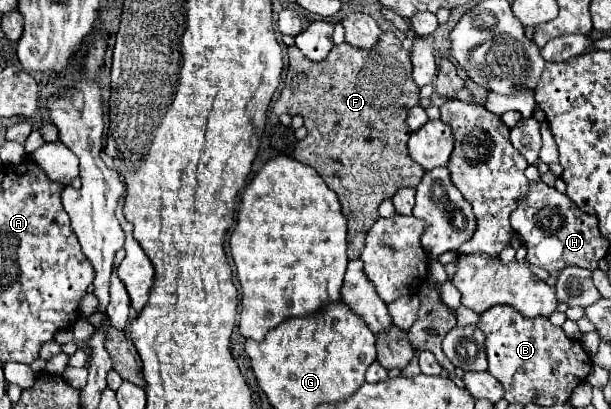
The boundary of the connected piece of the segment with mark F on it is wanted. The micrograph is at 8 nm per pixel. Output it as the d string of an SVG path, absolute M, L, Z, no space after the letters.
M385 33L383 41L367 53L353 49L347 43L333 47L325 61L311 61L303 57L295 47L289 47L289 71L285 77L285 89L281 91L273 113L301 115L305 119L307 137L297 143L293 157L305 165L315 167L321 179L337 193L347 217L347 257L357 259L365 245L367 229L379 219L377 207L381 201L391 199L401 187L417 187L425 169L411 161L407 153L407 139L411 129L407 125L407 113L419 103L419 87L411 77L411 59L401 49L401 41L393 33Z

